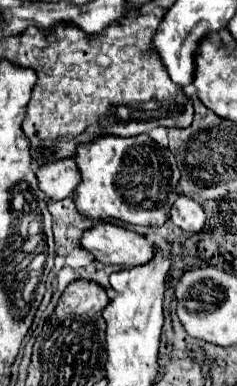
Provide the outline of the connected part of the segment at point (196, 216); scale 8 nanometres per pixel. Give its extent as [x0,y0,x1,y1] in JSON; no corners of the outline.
[170,195,206,233]

